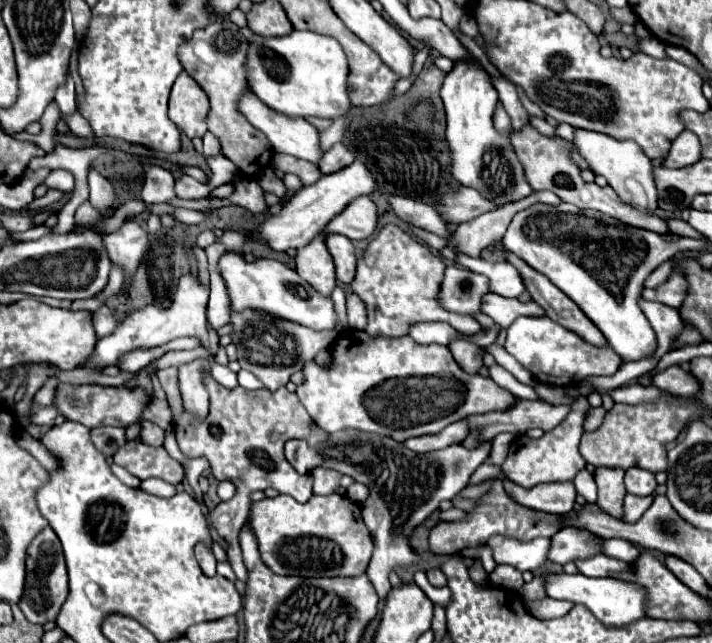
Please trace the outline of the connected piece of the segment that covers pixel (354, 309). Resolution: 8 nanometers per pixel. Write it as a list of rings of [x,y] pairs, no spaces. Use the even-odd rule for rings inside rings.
[[[351,293],[347,297],[347,317],[349,317],[349,327],[351,329],[361,329],[361,331],[365,329],[365,325],[367,325],[365,305],[355,293]]]

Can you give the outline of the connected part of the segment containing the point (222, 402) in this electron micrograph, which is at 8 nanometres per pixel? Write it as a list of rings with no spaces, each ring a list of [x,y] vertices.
[[[209,381],[211,395],[211,411],[205,421],[189,417],[181,413],[173,421],[173,433],[179,449],[187,457],[205,457],[211,465],[215,479],[227,479],[235,483],[237,493],[235,501],[251,501],[249,493],[257,489],[273,487],[280,494],[291,495],[297,501],[307,501],[309,495],[329,495],[339,487],[341,473],[329,469],[315,469],[315,485],[311,475],[299,475],[289,461],[285,461],[283,445],[289,439],[309,439],[309,443],[319,443],[325,439],[325,431],[321,431],[307,415],[295,393],[289,393],[285,387],[277,391],[247,391],[243,387],[225,389],[215,381]]]

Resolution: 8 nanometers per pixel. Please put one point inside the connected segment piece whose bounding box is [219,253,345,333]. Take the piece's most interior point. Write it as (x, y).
(267, 285)

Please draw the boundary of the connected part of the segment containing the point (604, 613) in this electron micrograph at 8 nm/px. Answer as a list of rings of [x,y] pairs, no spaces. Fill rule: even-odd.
[[[543,573],[543,583],[545,583],[545,593],[551,599],[567,599],[573,603],[583,603],[585,607],[589,607],[597,619],[601,619],[601,623],[609,625],[609,627],[623,627],[629,625],[637,619],[645,617],[645,605],[647,605],[647,595],[645,589],[641,589],[635,583],[623,583],[611,577],[587,577],[581,573],[575,575],[567,575],[567,573]]]

